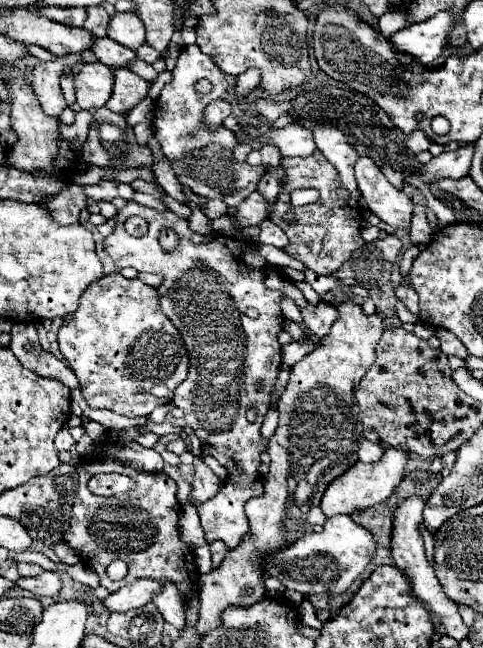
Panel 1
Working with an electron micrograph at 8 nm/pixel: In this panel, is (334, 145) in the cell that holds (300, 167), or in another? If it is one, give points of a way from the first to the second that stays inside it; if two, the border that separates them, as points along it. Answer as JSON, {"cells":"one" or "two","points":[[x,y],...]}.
{"cells":"two","points":[[318,149],[337,169],[342,185],[344,189],[349,191],[350,197],[358,201]]}

